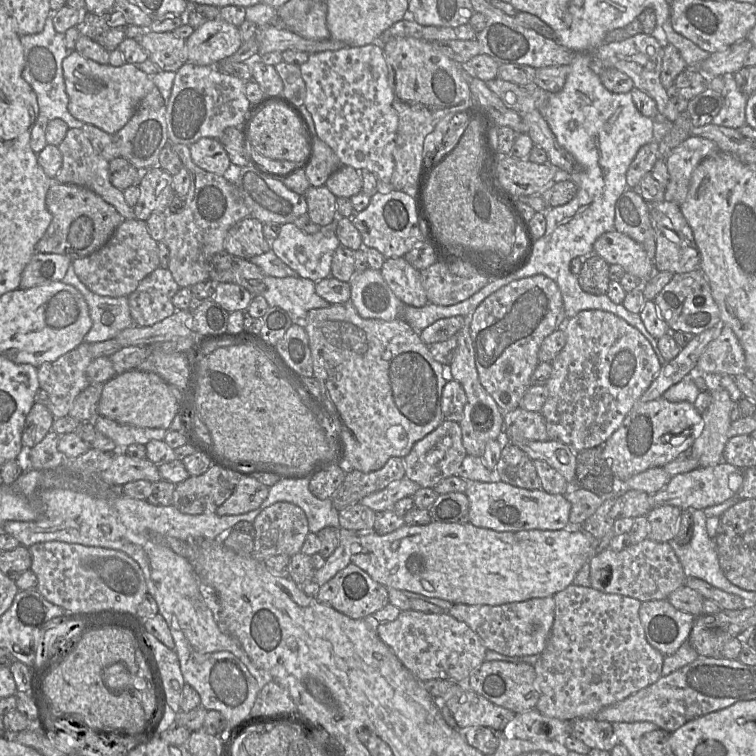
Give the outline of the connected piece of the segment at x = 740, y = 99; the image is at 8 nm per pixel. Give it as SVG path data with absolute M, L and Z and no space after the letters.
M724 74L722 78L724 88L721 93L724 97L724 104L712 123L737 129L746 124L747 96L738 89L734 74Z

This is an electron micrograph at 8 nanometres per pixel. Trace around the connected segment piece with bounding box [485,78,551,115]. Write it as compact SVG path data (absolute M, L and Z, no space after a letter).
M498 78L485 83L507 108L519 115L524 115L534 109L542 113L542 109L548 102L549 94L551 94L535 84L517 85Z

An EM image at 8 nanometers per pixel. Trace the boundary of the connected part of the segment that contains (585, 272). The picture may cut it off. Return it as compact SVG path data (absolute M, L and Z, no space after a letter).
M597 254L585 257L577 276L581 289L594 295L606 294L610 282L609 265Z

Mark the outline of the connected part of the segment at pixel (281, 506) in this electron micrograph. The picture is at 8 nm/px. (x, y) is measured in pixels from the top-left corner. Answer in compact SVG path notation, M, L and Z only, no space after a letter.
M279 501L263 511L253 522L255 536L252 557L259 562L276 555L299 553L310 532L307 517L297 505Z

